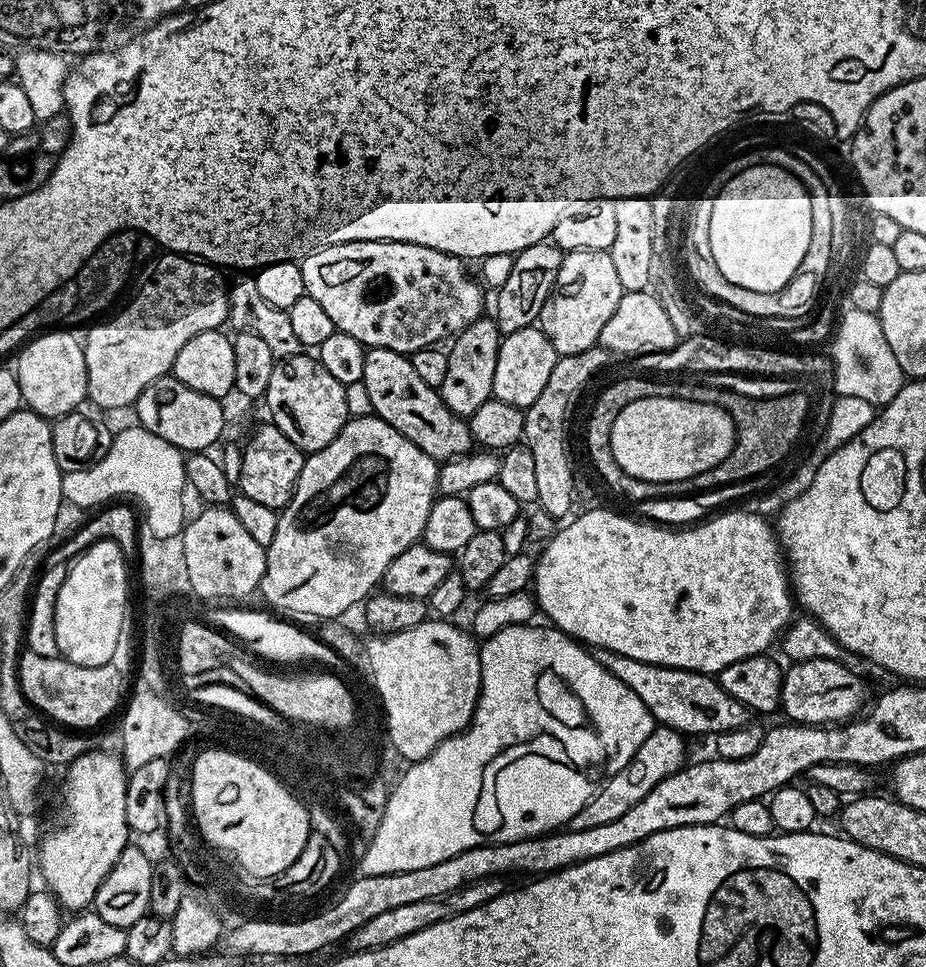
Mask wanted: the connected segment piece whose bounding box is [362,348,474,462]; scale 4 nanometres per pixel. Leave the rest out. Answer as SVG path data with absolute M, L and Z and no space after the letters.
M370 348L365 351L364 357L366 366L362 382L366 386L366 394L370 394L370 406L375 415L394 426L394 430L398 430L437 462L465 455L473 447L467 419L455 416L446 402L442 402L439 391L426 386L426 382L418 378L411 359L405 353Z

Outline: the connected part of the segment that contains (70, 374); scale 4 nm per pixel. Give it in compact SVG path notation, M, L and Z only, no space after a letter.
M48 330L27 341L19 349L14 363L23 407L37 412L49 422L58 416L65 416L67 412L77 411L79 404L88 399L84 345L70 333L56 331L60 330Z

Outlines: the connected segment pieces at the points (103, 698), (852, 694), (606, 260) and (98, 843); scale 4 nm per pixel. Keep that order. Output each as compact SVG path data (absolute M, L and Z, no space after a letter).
M24 650L19 655L20 690L33 709L39 710L57 725L72 730L92 730L88 728L102 723L116 707L121 707L124 676L116 667L115 663L78 666L59 654L54 658L42 658Z
M830 658L793 663L789 667L792 669L784 672L780 695L780 708L788 715L785 717L798 724L835 726L861 715L862 709L870 700L868 688L864 685L863 678L858 673L851 672L846 665L847 663Z
M609 251L565 252L562 266L558 266L554 290L546 298L546 306L542 306L538 321L540 331L546 334L550 346L554 346L557 357L581 354L597 347L602 326L606 326L610 314L618 310L618 302L624 293Z
M93 750L82 754L77 758L73 764L67 765L66 771L68 772L64 776L64 785L60 788L60 829L57 832L52 832L44 841L40 844L40 856L38 852L38 872L44 875L47 891L51 892L56 897L57 904L60 905L61 909L67 910L69 913L76 914L81 910L87 909L89 905L93 903L98 894L98 886L102 886L102 882L106 878L106 874L110 874L110 870L114 866L114 862L118 862L118 858L122 854L124 848L129 847L130 840L130 829L126 822L126 790L128 789L128 778L129 773L125 769L123 759L115 752L99 752L99 750Z

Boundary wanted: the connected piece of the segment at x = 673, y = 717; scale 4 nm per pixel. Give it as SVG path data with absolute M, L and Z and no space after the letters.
M605 648L595 649L594 655L603 668L618 678L618 682L626 682L626 686L630 686L630 690L642 698L642 706L650 710L657 725L672 728L689 737L711 737L715 733L734 730L749 723L749 709L742 702L730 698L730 694L722 690L719 679L709 673L691 672L685 668L663 668L660 664L647 664L638 658L626 658Z

